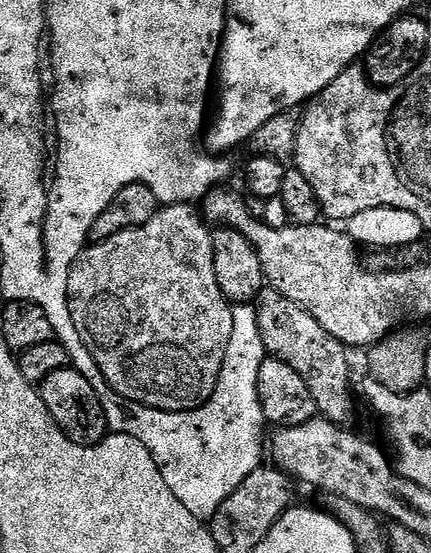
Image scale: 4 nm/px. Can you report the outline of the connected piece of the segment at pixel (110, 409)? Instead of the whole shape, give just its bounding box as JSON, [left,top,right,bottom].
[82,303,269,519]

